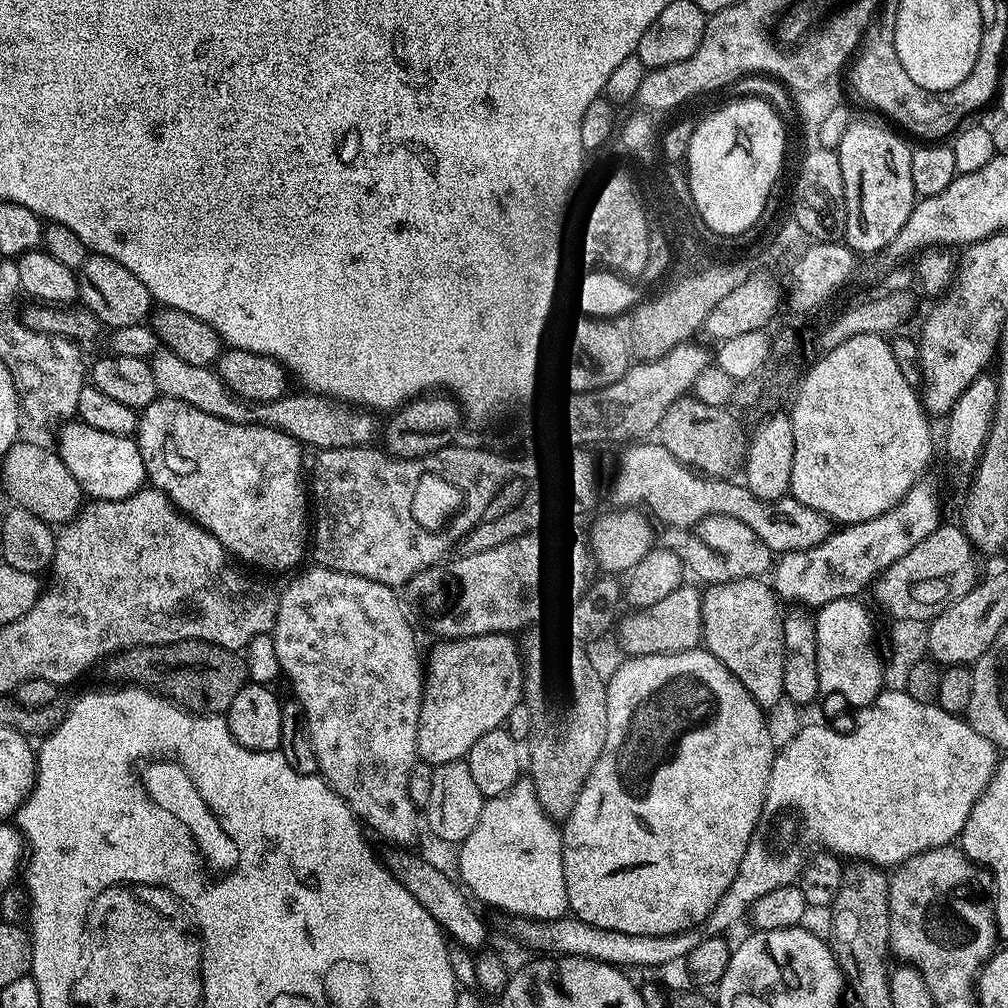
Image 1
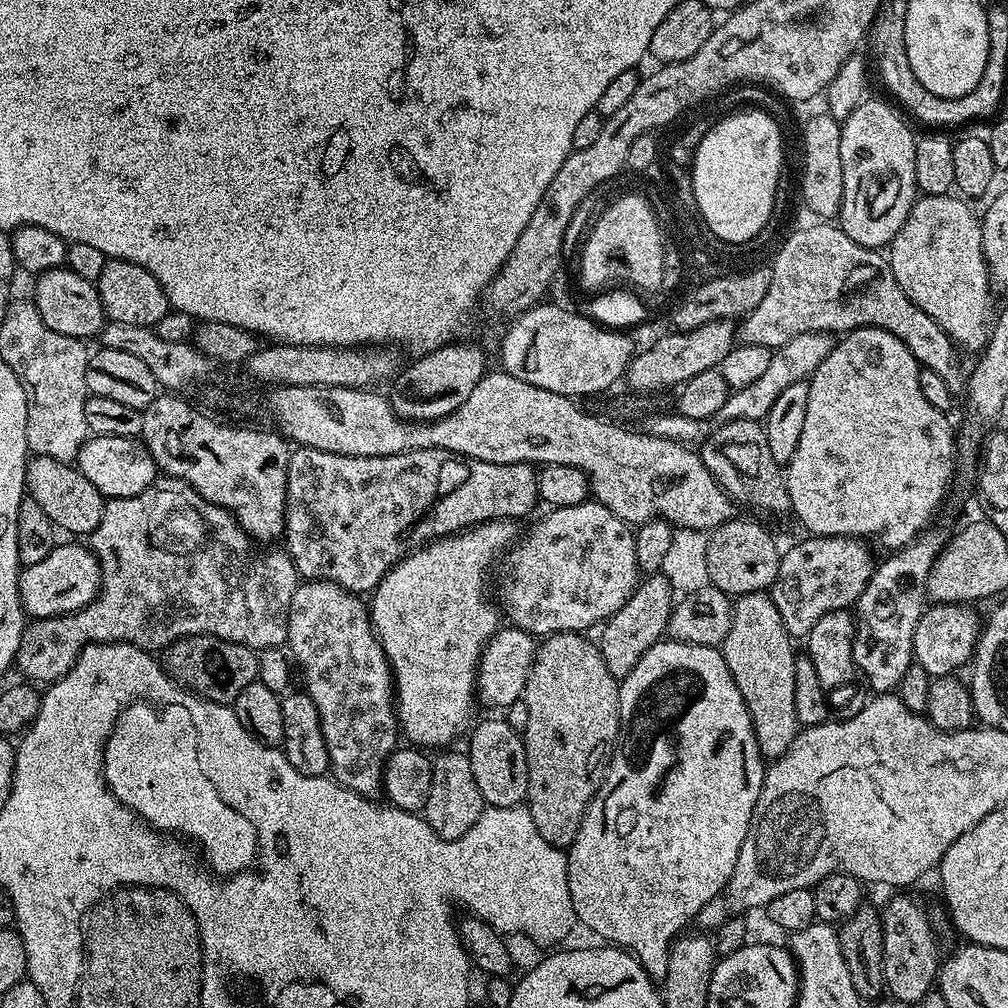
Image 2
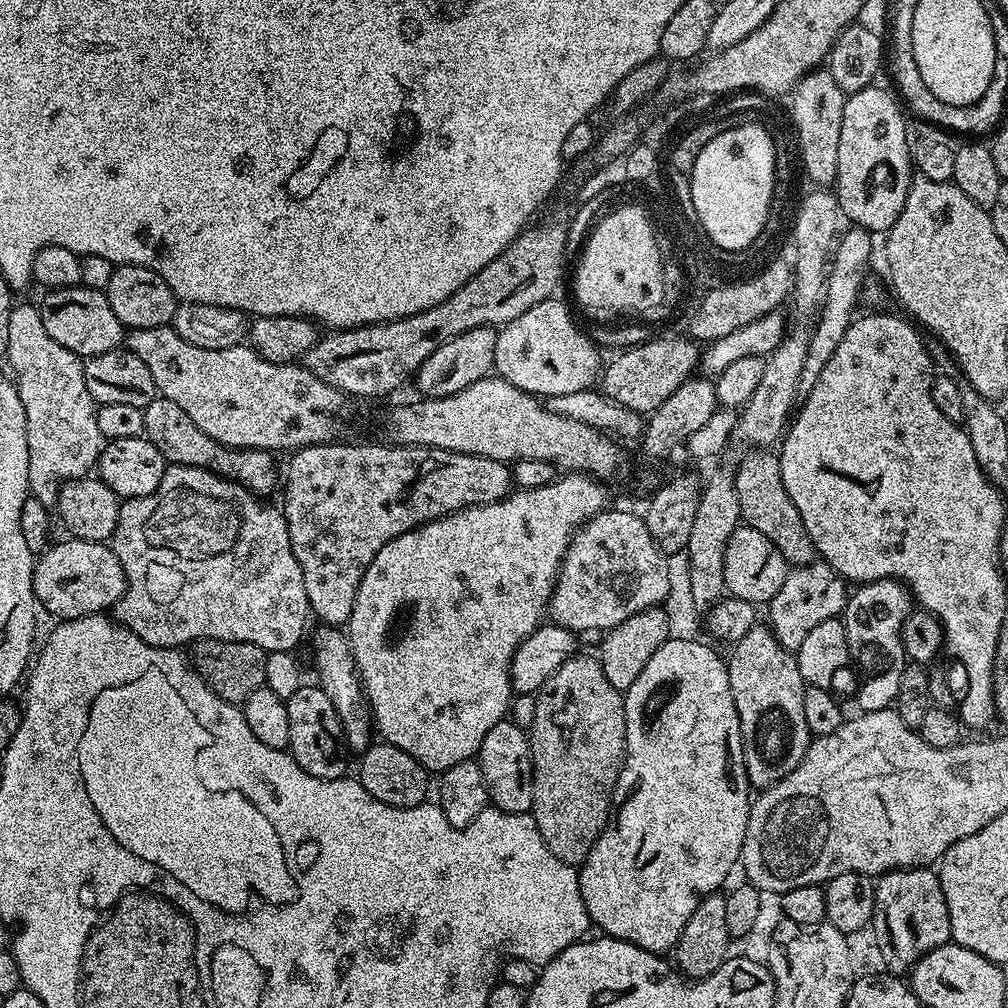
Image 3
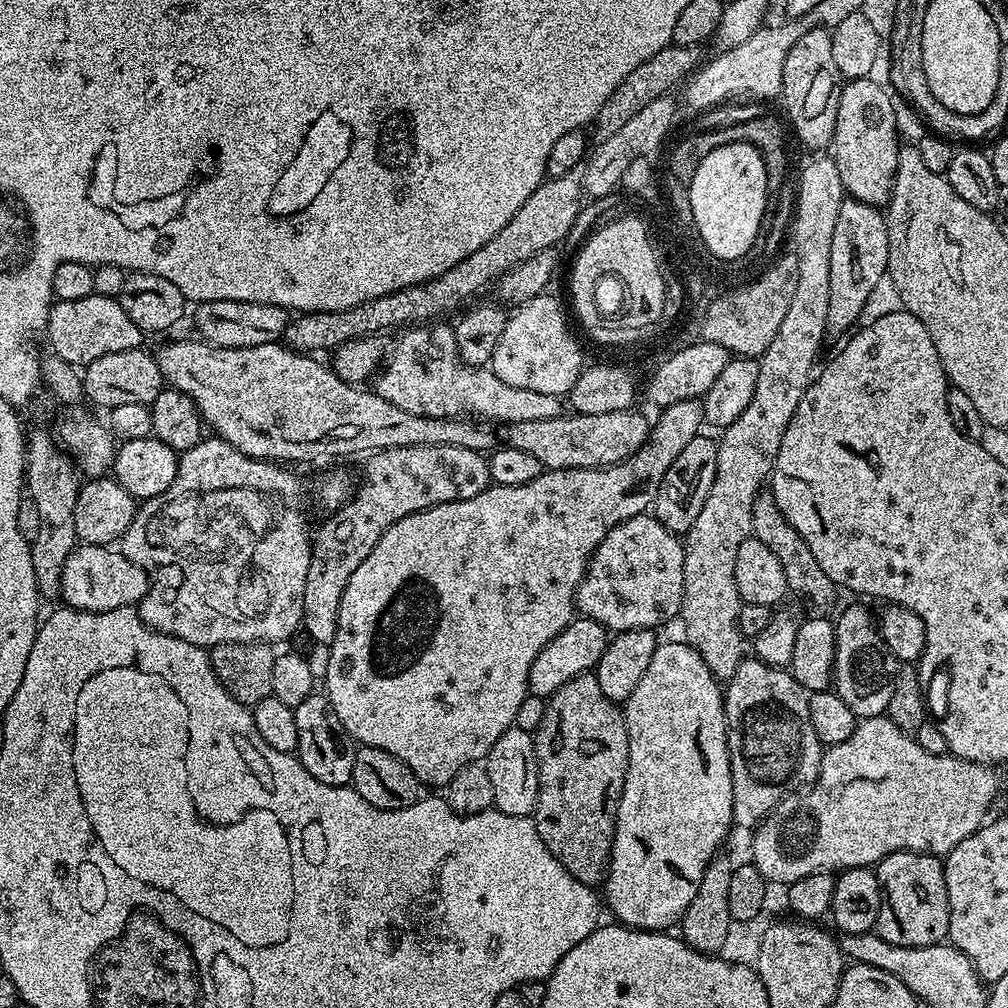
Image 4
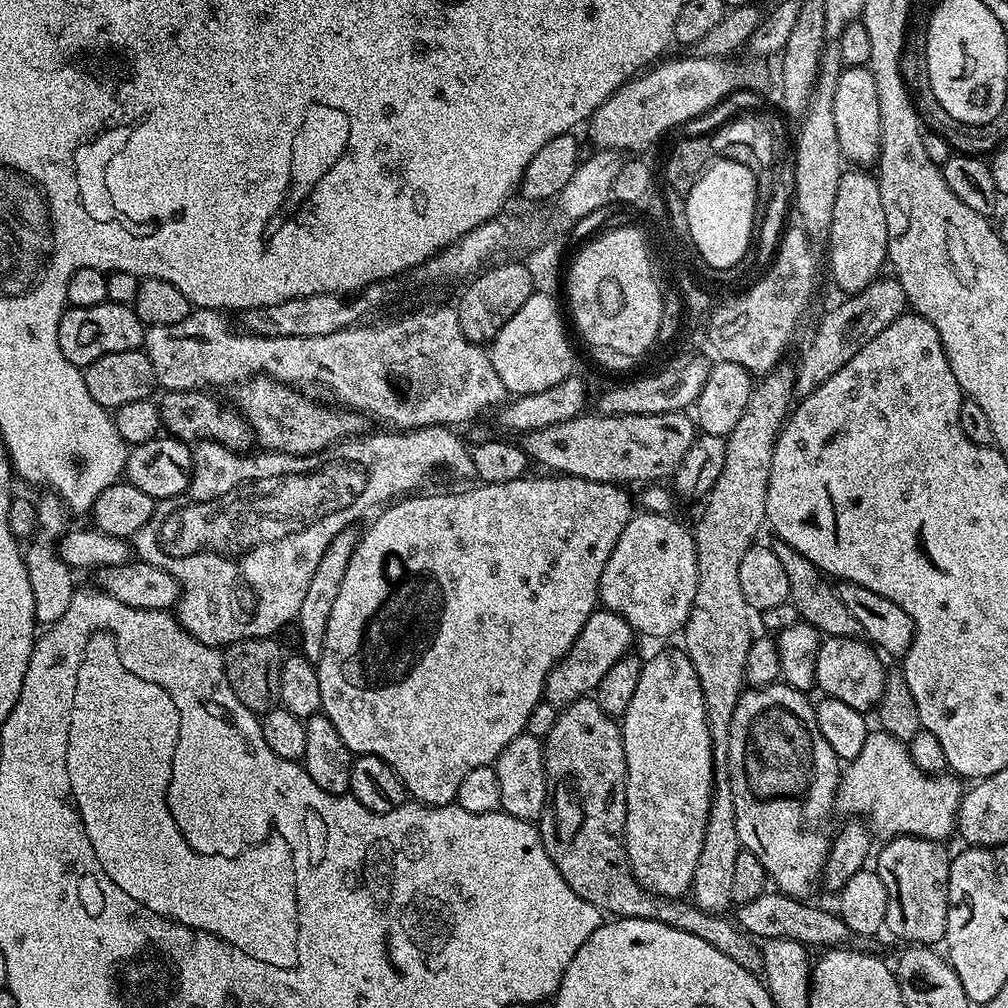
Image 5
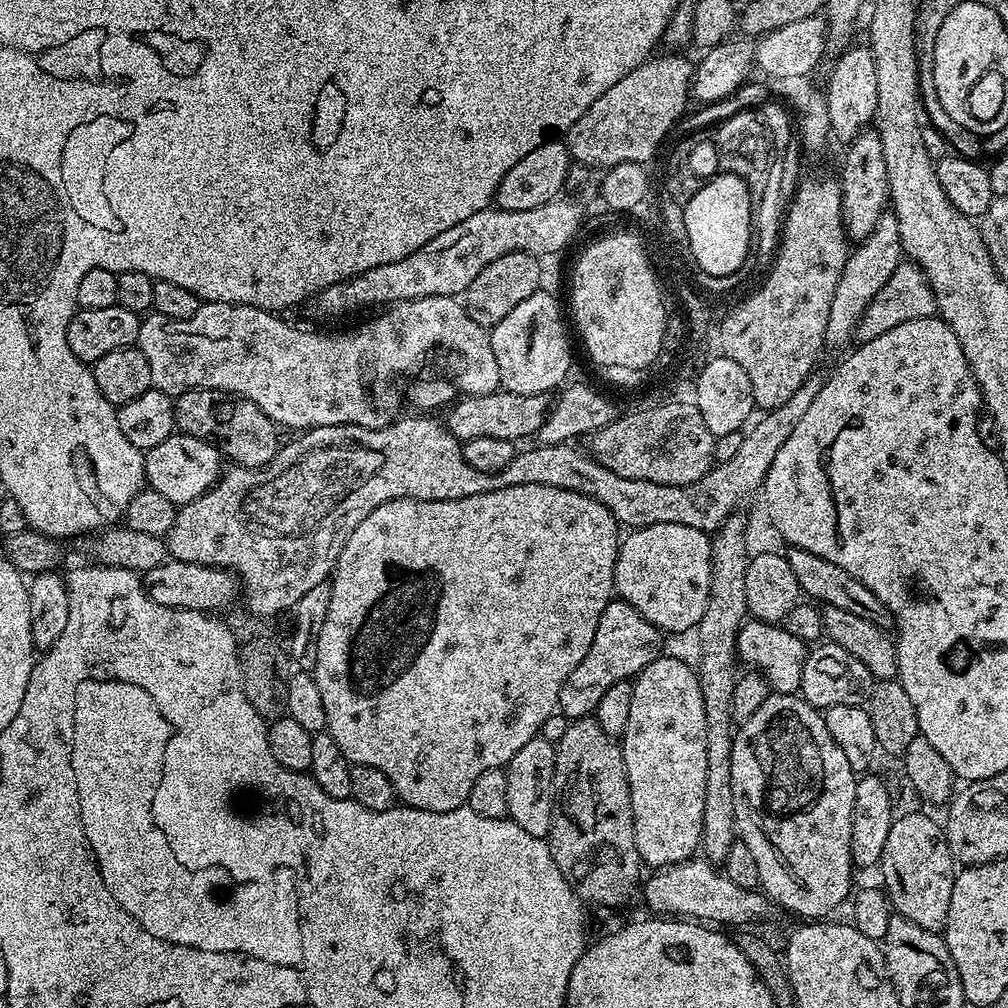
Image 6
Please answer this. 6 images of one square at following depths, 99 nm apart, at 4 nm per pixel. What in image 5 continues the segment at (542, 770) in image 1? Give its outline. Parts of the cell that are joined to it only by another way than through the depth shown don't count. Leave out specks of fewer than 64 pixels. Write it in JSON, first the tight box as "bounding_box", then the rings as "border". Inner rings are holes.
{"bounding_box":[538,698,764,973],"border":[[[595,698],[576,700],[569,708],[559,709],[554,730],[550,730],[550,734],[542,743],[544,773],[548,779],[548,801],[544,803],[544,812],[540,815],[538,827],[542,846],[546,846],[550,862],[558,866],[558,874],[566,878],[566,886],[570,886],[570,890],[574,890],[578,898],[599,908],[601,913],[611,914],[616,918],[629,916],[657,920],[666,926],[674,926],[674,930],[686,930],[686,934],[694,934],[694,938],[710,942],[714,950],[722,950],[726,958],[734,958],[734,962],[738,962],[738,966],[742,966],[748,972],[759,973],[764,967],[761,945],[733,923],[727,915],[706,912],[684,898],[654,896],[650,892],[645,892],[634,878],[624,845],[628,767],[621,725],[604,713]]]}

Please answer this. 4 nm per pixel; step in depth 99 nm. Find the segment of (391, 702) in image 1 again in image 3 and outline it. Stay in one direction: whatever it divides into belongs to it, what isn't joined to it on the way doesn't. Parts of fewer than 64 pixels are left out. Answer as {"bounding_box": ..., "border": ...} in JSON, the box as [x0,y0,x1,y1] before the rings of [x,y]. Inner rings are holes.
{"bounding_box":[312,626,374,754],"border":[[[320,626],[317,627],[316,637],[312,644],[316,647],[316,672],[318,683],[324,689],[324,693],[334,702],[334,710],[338,712],[338,718],[344,727],[344,743],[348,745],[353,753],[362,754],[368,749],[369,744],[374,740],[374,725],[372,722],[372,713],[368,707],[368,702],[364,698],[364,690],[360,682],[360,673],[356,670],[356,663],[352,657],[352,648],[348,644],[348,637],[339,627]]]}

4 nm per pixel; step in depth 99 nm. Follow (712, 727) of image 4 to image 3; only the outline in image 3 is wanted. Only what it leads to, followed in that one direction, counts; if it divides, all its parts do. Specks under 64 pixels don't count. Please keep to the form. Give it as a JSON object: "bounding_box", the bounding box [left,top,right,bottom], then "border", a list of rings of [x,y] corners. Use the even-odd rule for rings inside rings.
{"bounding_box":[579,638,750,954],"border":[[[697,638],[690,641],[678,641],[668,639],[662,646],[658,646],[658,650],[654,650],[654,654],[650,654],[650,662],[646,662],[642,674],[638,674],[638,678],[634,678],[634,686],[630,686],[627,692],[623,693],[624,713],[626,714],[626,746],[624,747],[624,767],[621,768],[618,778],[616,779],[616,790],[612,793],[612,803],[614,807],[611,809],[608,824],[602,830],[602,834],[594,842],[594,846],[590,850],[590,854],[579,865],[580,889],[582,890],[582,902],[588,911],[589,921],[593,925],[600,927],[599,931],[605,936],[613,936],[615,940],[625,940],[634,946],[638,946],[647,952],[655,952],[657,954],[668,954],[673,951],[678,942],[678,938],[682,934],[682,926],[686,926],[686,922],[690,922],[690,914],[694,914],[694,910],[700,905],[701,900],[705,900],[707,896],[719,893],[720,887],[728,880],[728,875],[732,872],[732,867],[737,867],[740,859],[740,851],[744,845],[744,835],[746,834],[746,822],[748,821],[748,810],[750,807],[750,785],[748,775],[746,774],[746,766],[744,765],[744,747],[742,746],[742,734],[740,733],[740,723],[738,722],[738,710],[734,706],[734,694],[730,694],[730,674],[728,673],[728,665],[723,655],[719,656],[711,643],[703,644],[703,639]]]}

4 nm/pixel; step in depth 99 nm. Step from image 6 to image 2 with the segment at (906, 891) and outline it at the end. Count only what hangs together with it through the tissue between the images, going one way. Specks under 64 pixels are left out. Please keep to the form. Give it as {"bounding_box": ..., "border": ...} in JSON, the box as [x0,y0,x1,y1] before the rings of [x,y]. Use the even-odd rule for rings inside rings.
{"bounding_box":[880,894,942,1006],"border":[[[896,894],[885,908],[882,908],[880,921],[884,931],[884,987],[887,995],[893,1000],[901,1000],[906,1006],[919,1005],[928,992],[933,991],[938,980],[942,963],[940,948],[936,945],[936,932],[928,921],[928,912],[912,896]]]}

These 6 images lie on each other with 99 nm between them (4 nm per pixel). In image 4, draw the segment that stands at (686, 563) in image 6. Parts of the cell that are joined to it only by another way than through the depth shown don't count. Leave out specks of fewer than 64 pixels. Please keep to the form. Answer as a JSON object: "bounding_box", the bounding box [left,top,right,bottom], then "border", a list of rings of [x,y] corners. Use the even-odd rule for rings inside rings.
{"bounding_box":[576,514,684,633],"border":[[[641,514],[630,518],[626,522],[622,522],[618,526],[614,526],[614,530],[610,530],[610,534],[606,534],[606,538],[602,538],[600,545],[594,550],[594,554],[588,563],[586,574],[582,578],[582,582],[576,591],[576,608],[581,617],[589,620],[597,620],[601,626],[608,629],[609,633],[617,632],[634,632],[642,628],[659,629],[661,625],[667,623],[668,620],[679,617],[680,607],[682,606],[682,598],[684,597],[684,545],[681,537],[672,533],[656,520],[652,514]]]}

